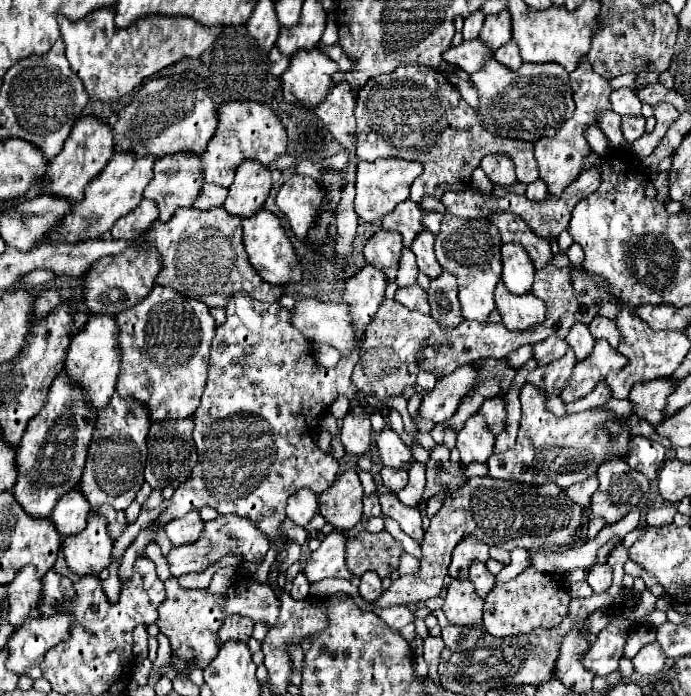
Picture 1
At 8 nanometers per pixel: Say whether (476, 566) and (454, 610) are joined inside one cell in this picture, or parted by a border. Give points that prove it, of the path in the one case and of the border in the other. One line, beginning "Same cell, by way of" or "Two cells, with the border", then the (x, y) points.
Two cells, with the border (468, 577), (475, 585), (477, 594), (484, 599)

